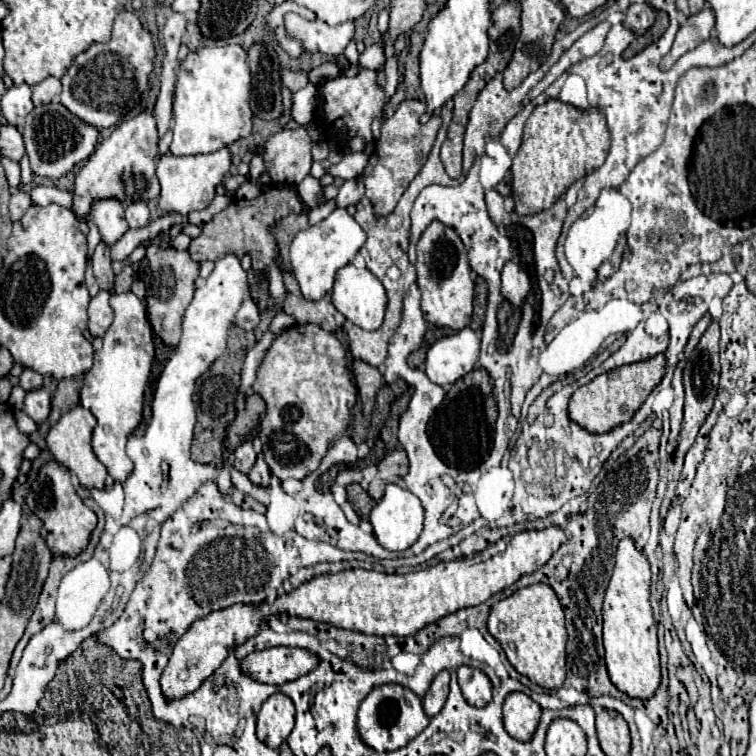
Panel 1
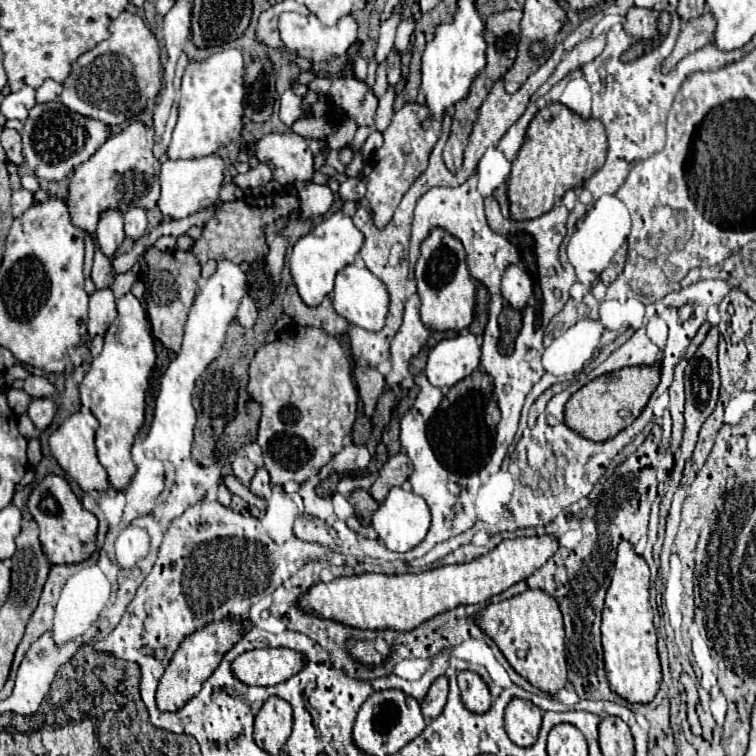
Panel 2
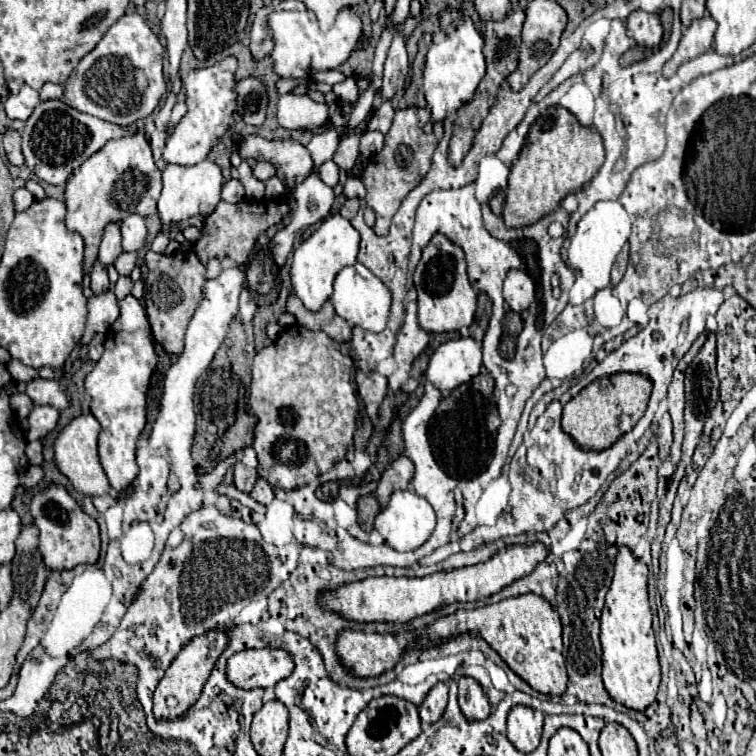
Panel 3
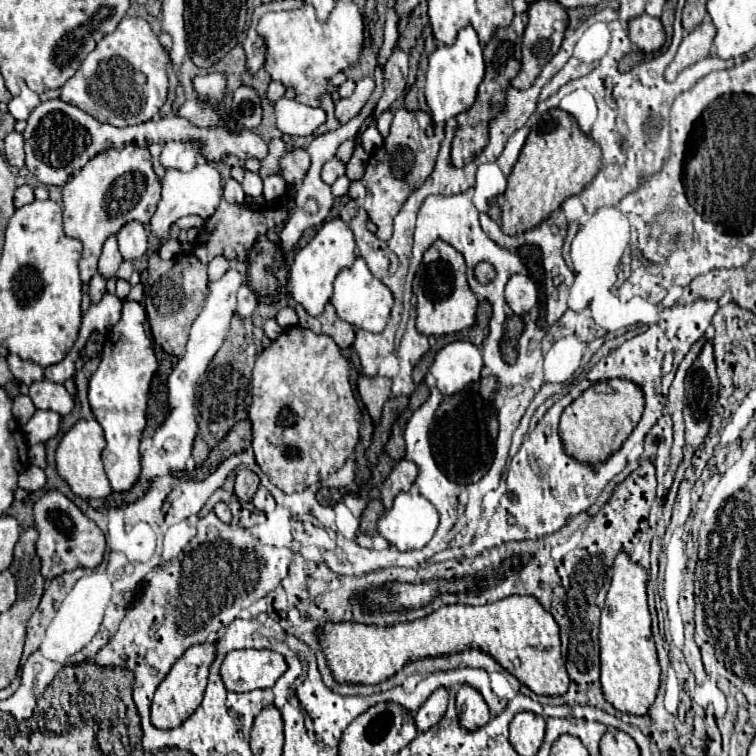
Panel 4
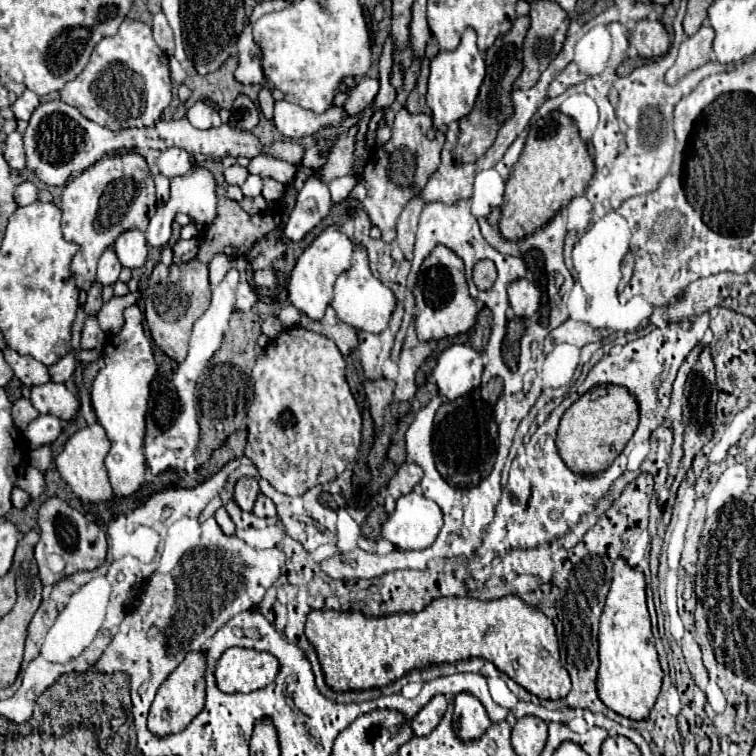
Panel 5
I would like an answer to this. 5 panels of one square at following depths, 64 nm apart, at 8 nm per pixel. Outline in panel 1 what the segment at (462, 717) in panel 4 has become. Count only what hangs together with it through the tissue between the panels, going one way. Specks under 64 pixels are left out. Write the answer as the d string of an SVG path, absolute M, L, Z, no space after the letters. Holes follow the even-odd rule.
M460 666L458 668L458 684L462 694L470 706L484 708L492 700L492 684L484 672L478 668Z

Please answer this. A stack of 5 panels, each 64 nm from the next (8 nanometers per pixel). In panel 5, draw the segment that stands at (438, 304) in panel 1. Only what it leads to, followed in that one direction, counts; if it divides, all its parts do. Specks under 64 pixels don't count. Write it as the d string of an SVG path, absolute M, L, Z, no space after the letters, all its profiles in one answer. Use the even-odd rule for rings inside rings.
M436 246L436 250L424 260L418 282L414 286L416 296L416 334L420 342L452 338L456 334L468 332L476 324L476 302L468 294L468 284L464 276L462 260L446 246Z

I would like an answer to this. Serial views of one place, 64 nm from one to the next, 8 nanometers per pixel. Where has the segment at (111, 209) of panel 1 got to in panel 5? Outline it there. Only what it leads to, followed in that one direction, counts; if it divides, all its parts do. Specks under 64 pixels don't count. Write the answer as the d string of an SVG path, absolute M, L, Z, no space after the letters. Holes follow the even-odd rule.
M108 248L108 250L102 254L100 262L98 262L96 282L98 282L102 288L104 288L104 286L114 286L114 284L118 282L120 270L122 270L122 266L120 266L120 262L118 262L114 250Z

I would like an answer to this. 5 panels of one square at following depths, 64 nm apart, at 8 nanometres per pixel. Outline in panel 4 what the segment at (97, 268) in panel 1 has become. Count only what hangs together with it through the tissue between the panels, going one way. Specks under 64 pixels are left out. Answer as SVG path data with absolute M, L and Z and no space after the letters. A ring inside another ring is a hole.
M96 274L96 276L90 280L90 284L88 284L88 286L90 286L90 288L88 288L90 302L92 302L92 304L100 302L100 300L102 300L102 296L104 296L104 292L106 292L106 280L104 280L100 274Z

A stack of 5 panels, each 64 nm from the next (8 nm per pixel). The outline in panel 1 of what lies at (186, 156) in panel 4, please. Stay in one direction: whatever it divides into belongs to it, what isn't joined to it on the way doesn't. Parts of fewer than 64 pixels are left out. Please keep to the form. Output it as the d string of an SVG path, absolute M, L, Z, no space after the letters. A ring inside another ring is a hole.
M230 44L224 48L204 48L200 52L190 52L188 58L178 66L176 74L176 96L172 104L174 140L170 144L170 152L174 156L210 154L230 146L238 138L248 136L252 128L252 110L248 106L248 98L250 98L250 70L246 62L246 52L240 46Z

